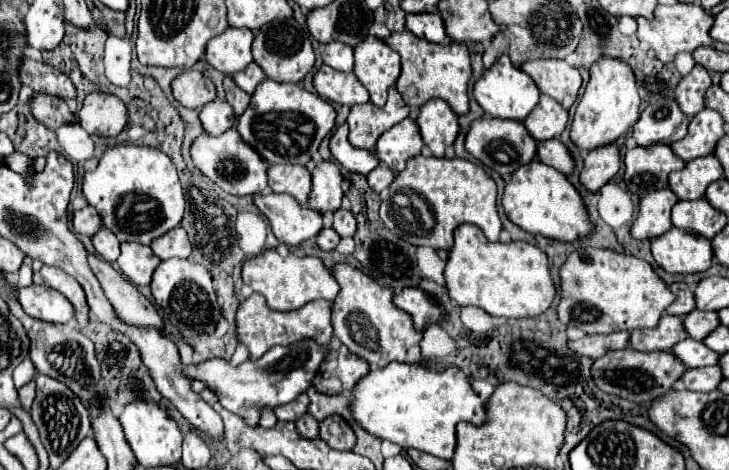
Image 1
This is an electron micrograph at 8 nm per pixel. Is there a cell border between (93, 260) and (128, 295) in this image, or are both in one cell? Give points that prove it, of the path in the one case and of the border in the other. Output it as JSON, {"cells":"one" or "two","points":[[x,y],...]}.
{"cells":"one","points":[[112,277]]}

